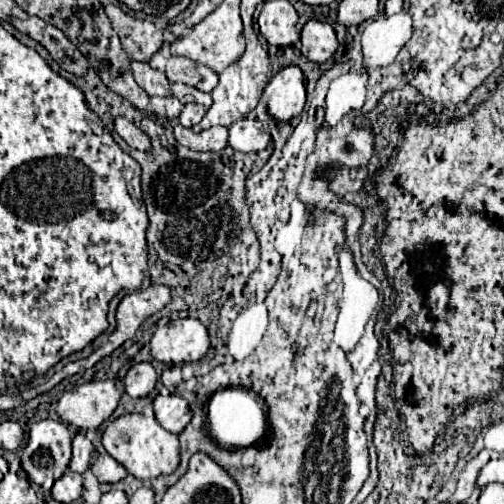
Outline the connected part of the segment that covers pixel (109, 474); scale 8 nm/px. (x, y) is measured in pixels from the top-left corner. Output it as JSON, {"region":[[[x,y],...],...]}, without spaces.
{"region":[[[105,449],[97,451],[91,471],[99,479],[99,483],[117,483],[127,477],[127,469],[121,463],[117,463]]]}

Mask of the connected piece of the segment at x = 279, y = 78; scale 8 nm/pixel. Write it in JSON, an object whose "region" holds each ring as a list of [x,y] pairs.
{"region":[[[297,65],[281,69],[265,87],[261,101],[267,103],[271,117],[279,121],[289,121],[299,115],[306,104],[305,77]]]}

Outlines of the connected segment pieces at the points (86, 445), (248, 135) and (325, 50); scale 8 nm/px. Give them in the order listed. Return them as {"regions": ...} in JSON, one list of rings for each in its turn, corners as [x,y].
{"regions":[[[[79,431],[73,439],[73,457],[69,463],[69,471],[85,473],[91,465],[91,455],[93,455],[93,443],[85,437],[83,431]]],[[[245,117],[229,127],[229,145],[241,153],[263,151],[271,141],[269,129],[255,117]]],[[[317,19],[305,23],[301,31],[301,44],[302,55],[315,63],[325,63],[339,47],[333,27]]]]}

